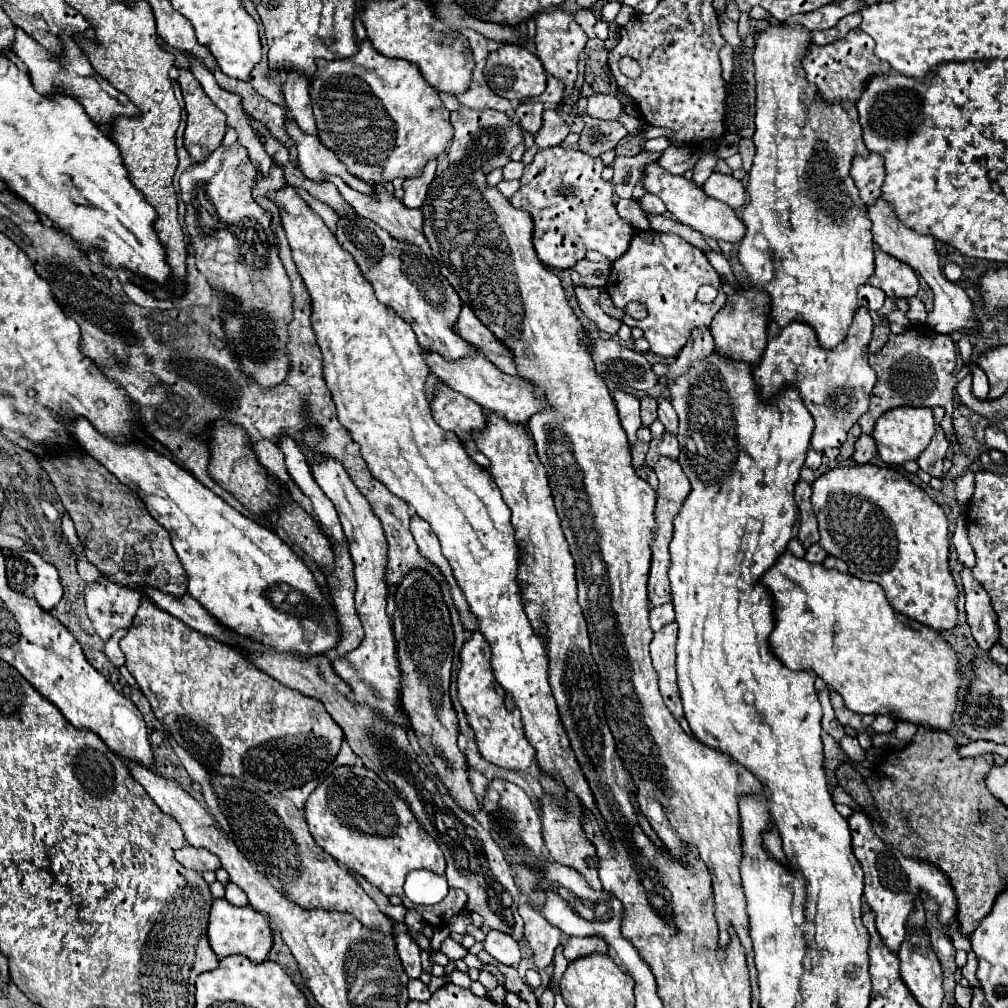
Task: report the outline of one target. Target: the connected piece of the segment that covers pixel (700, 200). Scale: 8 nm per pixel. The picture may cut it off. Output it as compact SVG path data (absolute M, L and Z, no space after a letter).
M650 163L644 169L644 187L648 193L658 195L666 209L676 217L676 221L692 227L694 231L698 231L700 235L708 237L708 239L716 239L716 241L728 241L728 243L740 243L746 235L746 225L738 219L738 215L734 213L732 207L728 207L726 203L708 197L700 187L694 185L694 181L688 181L682 175L672 175L666 169L662 169L658 163Z

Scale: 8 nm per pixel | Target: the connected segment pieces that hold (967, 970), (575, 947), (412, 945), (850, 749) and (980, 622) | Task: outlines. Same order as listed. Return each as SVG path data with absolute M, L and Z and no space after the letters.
M970 951L970 953L968 953L968 963L966 963L966 967L962 969L962 977L966 977L970 985L978 985L978 979L976 979L976 967L978 967L976 955Z
M568 937L564 943L564 957L568 961L590 955L594 951L606 953L606 945L604 941L600 941L600 937Z
M398 933L396 951L400 955L400 961L402 961L408 977L418 977L422 967L420 967L420 947L416 945L416 941L408 933Z
M844 735L842 741L840 741L840 747L844 749L844 753L846 753L852 761L864 761L864 759L866 759L866 751L860 747L860 743L858 743L856 737Z
M964 569L960 575L962 575L964 593L966 593L968 625L972 629L972 635L974 635L978 647L988 651L1000 637L1000 629L998 629L998 623L996 623L996 613L992 609L988 593L972 577L970 569Z

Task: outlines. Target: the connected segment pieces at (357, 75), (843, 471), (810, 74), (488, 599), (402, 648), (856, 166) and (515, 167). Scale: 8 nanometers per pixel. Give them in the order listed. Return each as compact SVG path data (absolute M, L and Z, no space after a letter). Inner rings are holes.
M370 41L358 43L360 51L346 61L316 61L318 69L310 81L310 97L318 123L320 141L332 149L346 169L368 185L392 183L398 177L420 177L424 165L436 159L452 143L452 123L440 95L430 87L420 69L404 59L388 59L372 49Z
M872 463L836 467L822 473L812 483L812 509L820 525L820 545L828 555L842 559L848 565L850 575L880 583L898 613L904 613L936 631L954 627L958 589L948 569L948 521L944 511L926 491L892 467L878 467Z
M852 29L844 39L830 43L830 45L808 45L802 57L802 69L806 71L806 79L818 87L818 95L828 101L852 101L856 103L868 81L878 75L886 75L890 65L874 57L874 41L862 29Z
M290 185L280 191L268 193L268 197L272 197L272 201L280 209L282 227L292 247L294 263L312 297L312 327L316 331L318 345L324 355L324 377L328 389L332 391L340 423L352 433L352 439L360 445L360 453L366 459L370 473L378 481L382 481L388 491L410 503L414 511L420 513L420 517L428 521L432 531L438 535L442 555L448 559L454 579L470 605L470 613L478 621L478 631L488 639L492 647L492 669L496 681L506 691L506 707L510 711L520 711L524 733L536 749L536 761L540 771L560 781L566 791L572 793L594 815L600 828L604 829L604 819L596 809L596 801L588 789L588 781L576 761L576 755L572 753L566 729L560 721L556 701L552 697L552 689L548 685L546 637L538 635L530 627L530 621L524 611L522 589L518 585L518 567L522 551L514 537L510 509L502 501L498 485L492 481L492 475L484 467L480 467L468 457L456 433L448 433L440 429L440 425L436 425L432 417L432 405L424 389L430 367L424 359L426 351L418 345L412 327L374 297L372 285L362 277L350 253L340 247L334 233L298 197L298 193Z
M414 569L412 573L408 573L408 577L404 577L404 581L400 581L394 593L394 603L396 603L394 635L398 641L400 665L404 671L404 681L402 681L404 711L410 717L410 725L418 737L420 747L428 753L430 761L438 769L438 775L442 783L448 787L450 795L464 811L476 813L480 811L480 805L466 779L466 757L456 745L458 717L450 701L454 631L450 623L450 611L442 597L442 589L428 571ZM438 751L444 753L444 757L450 763L450 769L446 767L446 761L438 757Z
M870 153L868 157L856 155L850 177L856 183L862 201L872 205L880 197L880 187L884 183L884 157L880 157L880 153Z
M510 161L510 163L504 167L504 179L506 179L506 181L520 179L520 177L522 177L522 169L524 169L524 165L522 165L522 163Z

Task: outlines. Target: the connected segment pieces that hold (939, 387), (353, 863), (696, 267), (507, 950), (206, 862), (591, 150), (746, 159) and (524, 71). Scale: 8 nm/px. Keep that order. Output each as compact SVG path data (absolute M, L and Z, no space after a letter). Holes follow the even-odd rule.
M910 327L902 335L890 335L888 343L878 353L868 353L868 363L876 371L878 381L870 395L870 407L860 417L862 433L872 433L876 419L896 407L942 407L946 411L944 421L940 423L946 435L952 439L954 427L952 427L952 411L954 411L954 365L956 365L956 347L950 335L936 333L928 327L928 333L918 331Z
M354 765L334 769L334 773L316 787L312 797L308 797L304 815L314 841L326 853L350 871L366 877L384 895L398 895L402 903L418 911L432 929L444 927L452 915L466 907L466 893L462 889L450 889L446 899L432 907L416 907L406 899L402 885L412 869L428 869L444 875L446 861L436 841L416 821L408 805L374 771Z
M658 231L634 233L628 251L612 263L606 291L618 309L624 309L630 301L640 301L642 305L646 305L646 319L636 321L628 313L624 313L622 323L640 327L646 341L650 343L650 351L658 357L676 357L690 341L692 331L706 329L712 317L726 305L726 293L722 291L720 275L710 265L706 255L678 235ZM702 285L712 285L718 289L718 297L708 305L696 299L696 291Z
M490 931L484 941L484 949L488 955L492 955L496 961L504 965L516 967L520 963L520 947L518 943L502 931Z
M186 845L182 849L176 851L176 861L182 863L188 869L194 869L198 873L202 871L216 871L220 867L220 859L216 855L212 855L206 849L198 849L192 845Z
M582 115L582 117L586 125L580 133L578 149L592 157L600 157L602 153L614 149L618 141L628 135L628 131L618 121L600 121L588 115Z
M742 139L740 143L740 155L742 155L742 163L744 163L744 171L750 171L752 167L752 159L754 159L754 143L752 139Z
M506 43L488 55L488 61L484 67L484 77L496 95L506 97L510 101L512 99L522 101L526 97L540 95L546 89L546 79L548 79L544 65L538 61L538 57L534 53L530 53L528 49L524 49L520 45L512 45L512 43Z

